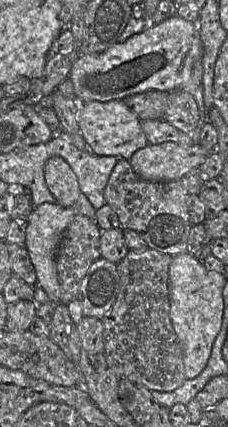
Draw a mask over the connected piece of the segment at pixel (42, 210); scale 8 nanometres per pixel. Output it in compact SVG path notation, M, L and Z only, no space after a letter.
M43 203L34 207L27 220L25 247L37 275L36 286L42 288L53 303L59 303L61 286L56 268L56 251L59 241L76 214L74 207L62 207L58 203Z

